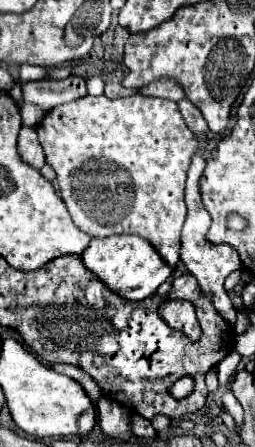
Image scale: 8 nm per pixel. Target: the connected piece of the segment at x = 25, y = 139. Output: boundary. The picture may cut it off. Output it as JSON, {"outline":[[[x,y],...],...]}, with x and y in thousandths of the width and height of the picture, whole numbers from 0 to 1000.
{"outline":[[[86,282],[78,304],[71,304],[71,345],[94,362],[110,362],[133,376],[165,376],[180,367],[173,358],[173,340],[157,336],[157,318],[141,309],[141,291]]]}

